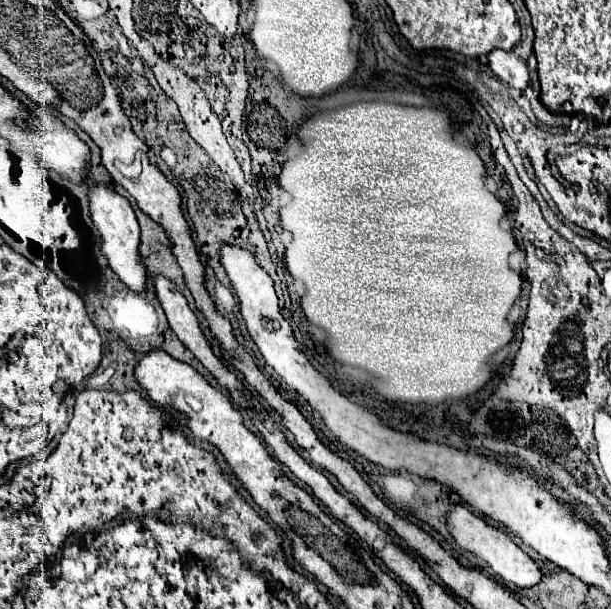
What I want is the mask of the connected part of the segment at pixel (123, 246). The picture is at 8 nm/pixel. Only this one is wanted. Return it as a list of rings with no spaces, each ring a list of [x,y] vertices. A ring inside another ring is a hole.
[[[95,182],[89,184],[89,196],[91,196],[91,218],[101,232],[103,238],[103,254],[109,260],[109,266],[113,272],[135,292],[147,290],[147,268],[143,264],[143,258],[139,254],[139,224],[135,218],[135,212],[127,198],[119,196],[107,186],[99,186]]]

